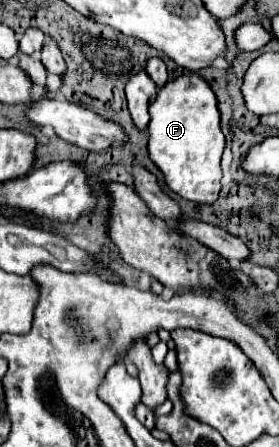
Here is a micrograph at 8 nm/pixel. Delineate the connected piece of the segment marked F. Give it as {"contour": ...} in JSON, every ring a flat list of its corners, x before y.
{"contour":[[146,70,134,74,126,84,126,100,134,124,140,130,148,126,150,158,164,172,166,184,172,188,172,192,200,204,216,202,220,194,220,180,222,180,220,156,224,150,224,134,220,128,218,98,212,86,198,74,182,74,166,82,158,90,158,96,156,90,158,88,154,80,146,74]]}

